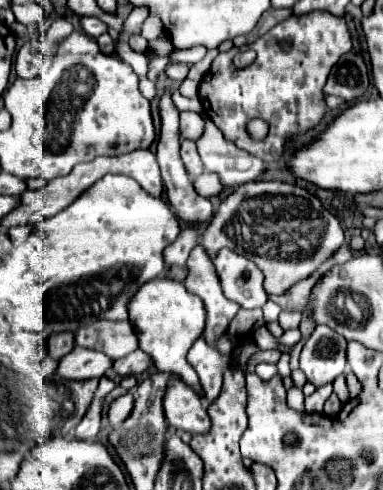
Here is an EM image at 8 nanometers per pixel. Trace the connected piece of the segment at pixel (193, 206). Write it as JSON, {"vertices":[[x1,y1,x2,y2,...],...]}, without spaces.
{"vertices":[[168,88,164,90,164,94,160,96,160,120,162,120,162,126,160,126,160,138,158,138,158,146,156,146,156,156,158,156,158,164,160,164,160,170,162,170,162,180,164,180,164,186,166,186,166,194,168,194,168,202,170,206,174,208,174,212,186,222,186,224,206,224,212,216,212,204,210,200,202,198,194,186,192,186,192,180,188,178,186,174,186,168,184,168,184,162,180,158,180,130,178,130,178,108,174,106,172,98,170,98,170,92]]}

